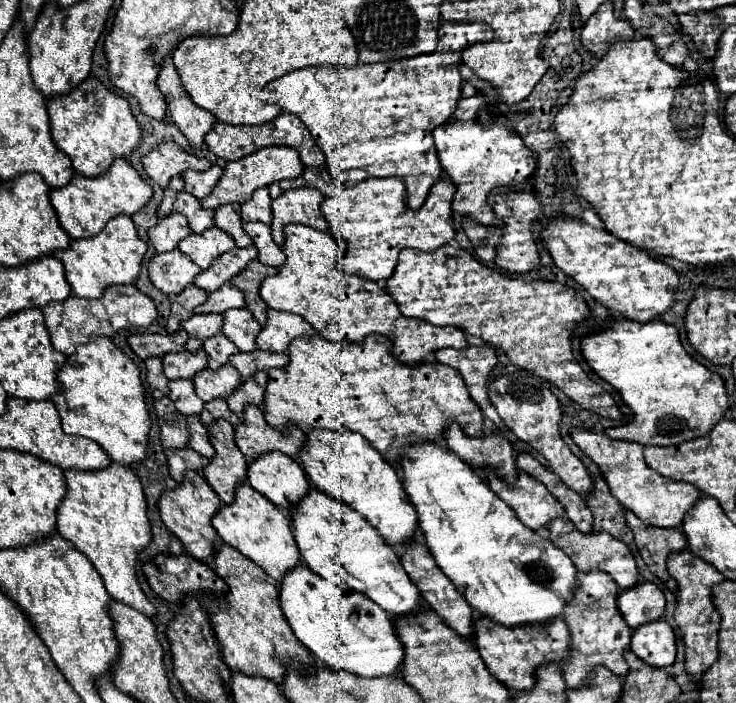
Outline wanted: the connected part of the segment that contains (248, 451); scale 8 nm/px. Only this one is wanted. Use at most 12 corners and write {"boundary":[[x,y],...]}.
{"boundary":[[257,406],[235,426],[247,460],[283,452],[297,460],[307,442],[301,428],[283,436]]}

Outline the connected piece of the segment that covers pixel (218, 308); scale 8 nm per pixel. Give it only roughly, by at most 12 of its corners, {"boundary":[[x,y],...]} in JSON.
{"boundary":[[231,282],[209,294],[197,314],[223,314],[243,308],[243,292]]}

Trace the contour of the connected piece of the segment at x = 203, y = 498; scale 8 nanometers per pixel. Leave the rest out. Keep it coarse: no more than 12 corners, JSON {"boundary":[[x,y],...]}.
{"boundary":[[187,472],[159,500],[165,526],[199,562],[215,556],[221,500]]}

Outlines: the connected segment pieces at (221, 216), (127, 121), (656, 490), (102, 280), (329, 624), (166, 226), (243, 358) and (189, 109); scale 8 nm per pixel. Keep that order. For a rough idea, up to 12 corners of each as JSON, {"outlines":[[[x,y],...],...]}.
{"outlines":[[[227,204],[215,210],[219,226],[239,248],[253,240],[243,230],[239,204]],[[97,78],[47,104],[55,146],[103,176],[143,140]],[[571,428],[611,494],[645,524],[679,528],[701,498],[643,446]],[[131,216],[59,252],[77,298],[135,284],[147,244]],[[299,566],[281,610],[313,658],[361,678],[397,676],[387,612]],[[173,212],[149,230],[157,252],[175,250],[191,234],[185,216]],[[239,352],[229,360],[249,380],[259,370],[285,368],[287,354]],[[171,62],[161,66],[157,88],[165,96],[169,118],[193,148],[217,118],[199,108],[181,86]]]}

